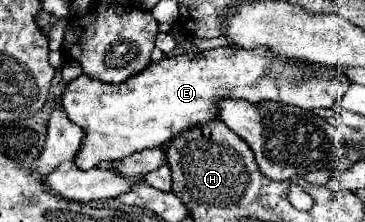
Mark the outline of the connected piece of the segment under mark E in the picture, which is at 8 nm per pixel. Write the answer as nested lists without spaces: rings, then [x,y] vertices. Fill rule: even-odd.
[[[213,48],[197,56],[183,54],[175,58],[161,58],[159,62],[151,62],[145,72],[139,72],[137,76],[131,76],[121,84],[107,84],[89,78],[87,74],[81,74],[77,80],[71,80],[61,94],[61,106],[65,108],[69,120],[81,126],[85,132],[85,138],[81,142],[81,148],[73,164],[79,170],[91,170],[103,162],[121,160],[145,148],[159,148],[167,144],[173,136],[181,134],[183,130],[217,118],[215,102],[221,98],[243,98],[253,104],[259,104],[263,100],[277,100],[305,110],[335,108],[337,96],[341,96],[341,92],[345,92],[349,84],[345,84],[345,80],[317,80],[317,76],[309,76],[309,68],[311,64],[305,62],[277,60],[277,56],[273,56],[273,52],[269,52],[267,48],[257,48],[257,50]]]

